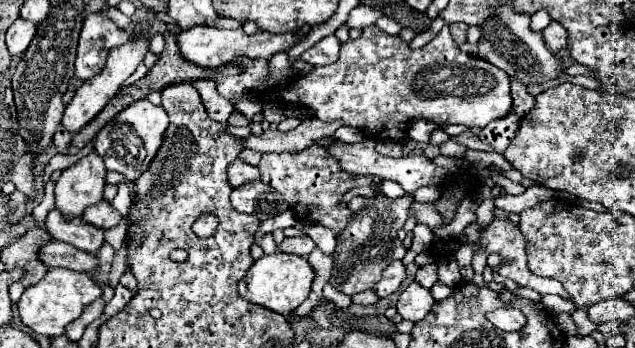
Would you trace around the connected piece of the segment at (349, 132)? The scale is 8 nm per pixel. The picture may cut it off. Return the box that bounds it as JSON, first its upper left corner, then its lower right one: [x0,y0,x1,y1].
[333,126,363,142]

